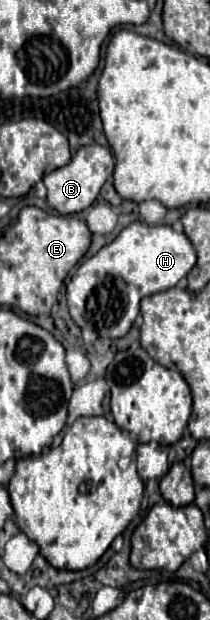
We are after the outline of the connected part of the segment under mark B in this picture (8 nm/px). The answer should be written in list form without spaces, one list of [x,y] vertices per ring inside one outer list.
[[[99,144],[79,148],[79,152],[71,158],[71,162],[67,166],[57,168],[43,178],[43,184],[47,188],[49,206],[53,210],[57,210],[59,214],[75,214],[75,212],[89,208],[95,202],[95,198],[99,196],[101,186],[113,174],[113,168],[115,168],[115,158],[109,148],[103,148]]]

